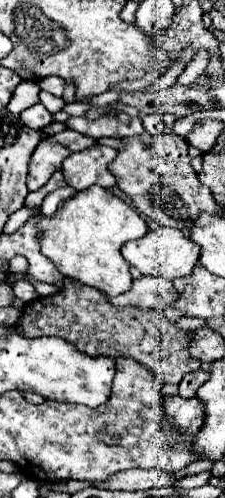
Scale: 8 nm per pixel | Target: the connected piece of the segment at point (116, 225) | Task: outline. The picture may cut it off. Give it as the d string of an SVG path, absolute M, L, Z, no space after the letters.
M99 185L75 193L55 211L53 217L41 217L39 229L41 229L41 253L49 257L65 277L71 277L83 285L91 285L109 295L119 295L131 287L129 263L121 255L121 245L131 239L139 239L149 231L145 219L131 205L127 205L123 199L119 199L109 189L103 189Z

